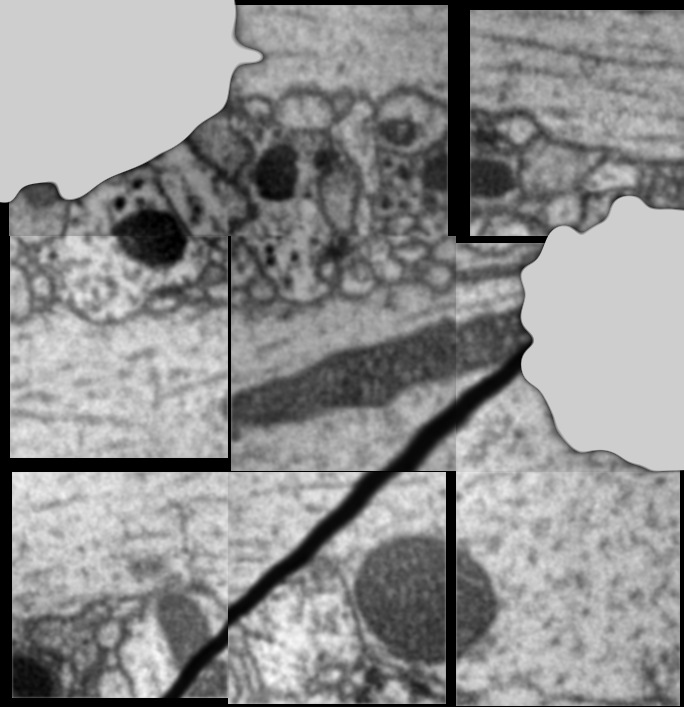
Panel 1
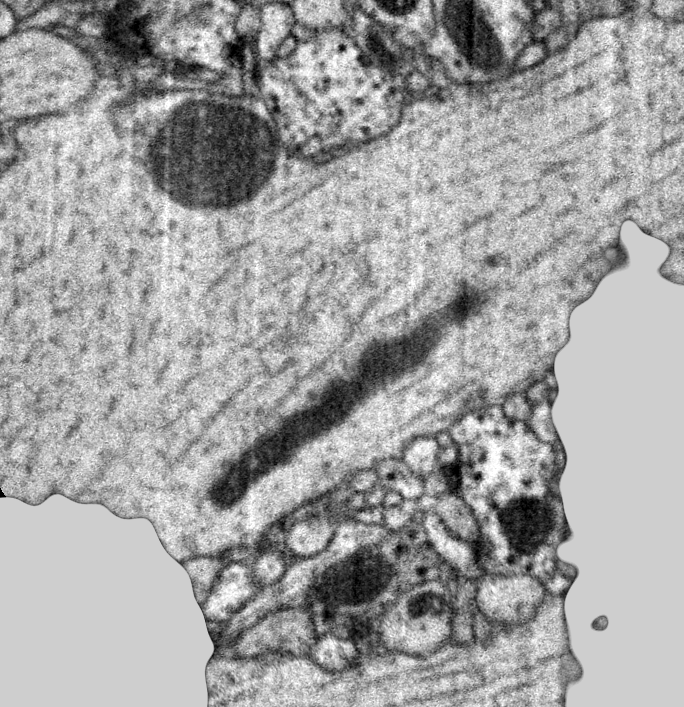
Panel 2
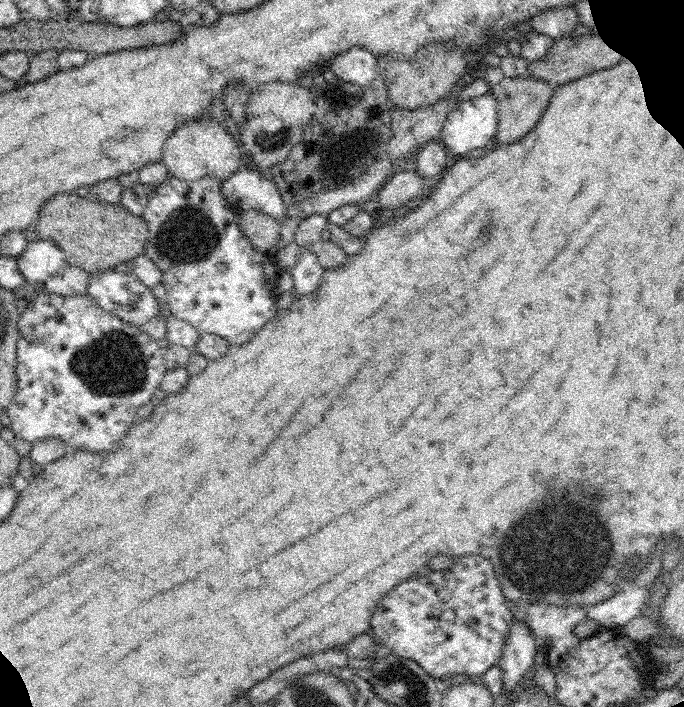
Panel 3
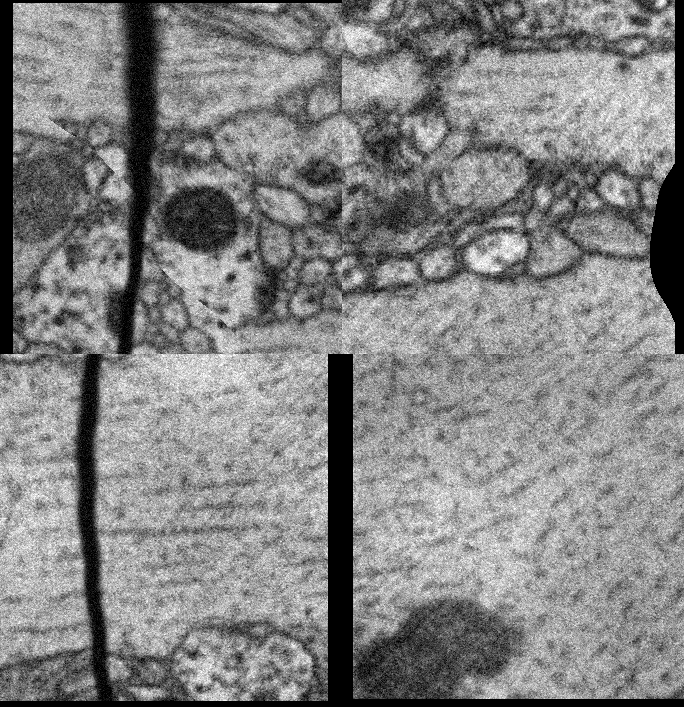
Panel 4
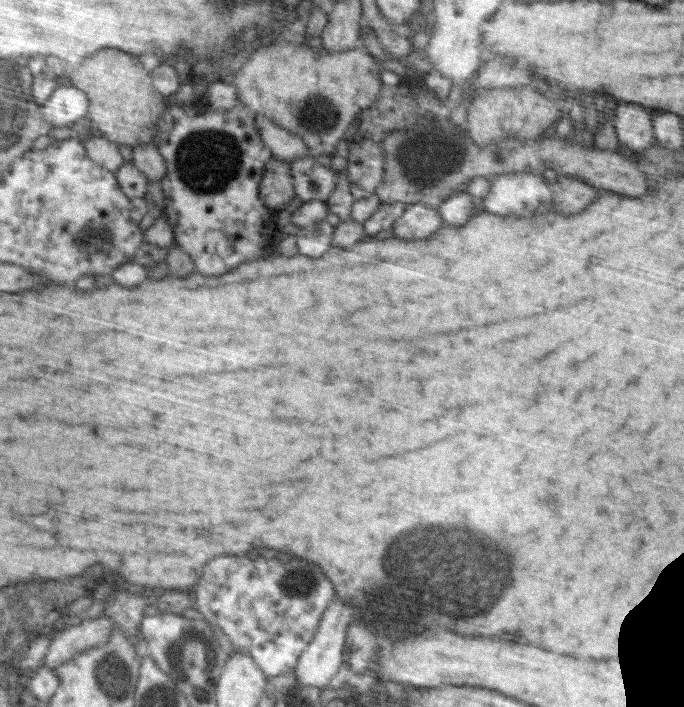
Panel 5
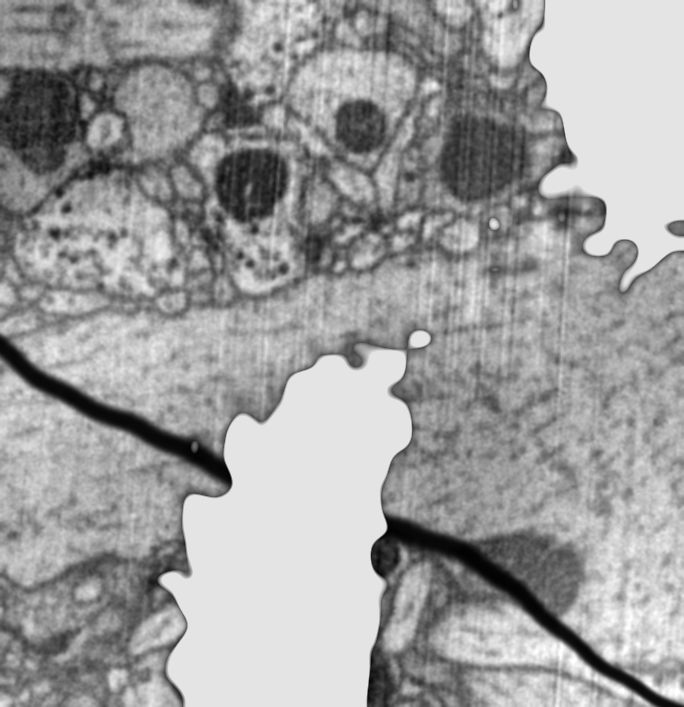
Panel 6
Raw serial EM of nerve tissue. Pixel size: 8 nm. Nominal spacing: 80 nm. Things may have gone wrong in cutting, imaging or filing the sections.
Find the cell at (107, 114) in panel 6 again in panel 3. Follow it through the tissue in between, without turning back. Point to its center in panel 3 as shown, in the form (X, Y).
(42, 259)

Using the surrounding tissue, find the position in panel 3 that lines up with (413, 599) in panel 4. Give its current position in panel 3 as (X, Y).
(525, 479)

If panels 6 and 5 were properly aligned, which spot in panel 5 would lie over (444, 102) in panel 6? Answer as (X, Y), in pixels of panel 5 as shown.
(395, 95)

